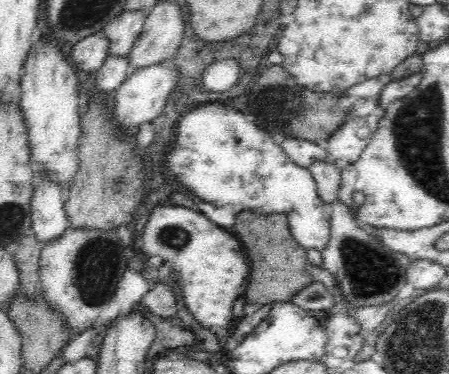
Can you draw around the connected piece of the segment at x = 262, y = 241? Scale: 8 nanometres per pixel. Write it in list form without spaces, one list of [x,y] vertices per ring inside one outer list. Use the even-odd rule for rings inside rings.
[[[245,212],[245,214],[237,216],[232,226],[233,228],[229,228],[229,230],[240,242],[249,263],[249,275],[245,292],[242,295],[245,304],[255,306],[255,309],[261,309],[274,303],[290,303],[297,294],[300,294],[302,290],[313,283],[311,277],[305,272],[305,266],[307,266],[306,249],[299,246],[291,236],[285,214]]]

